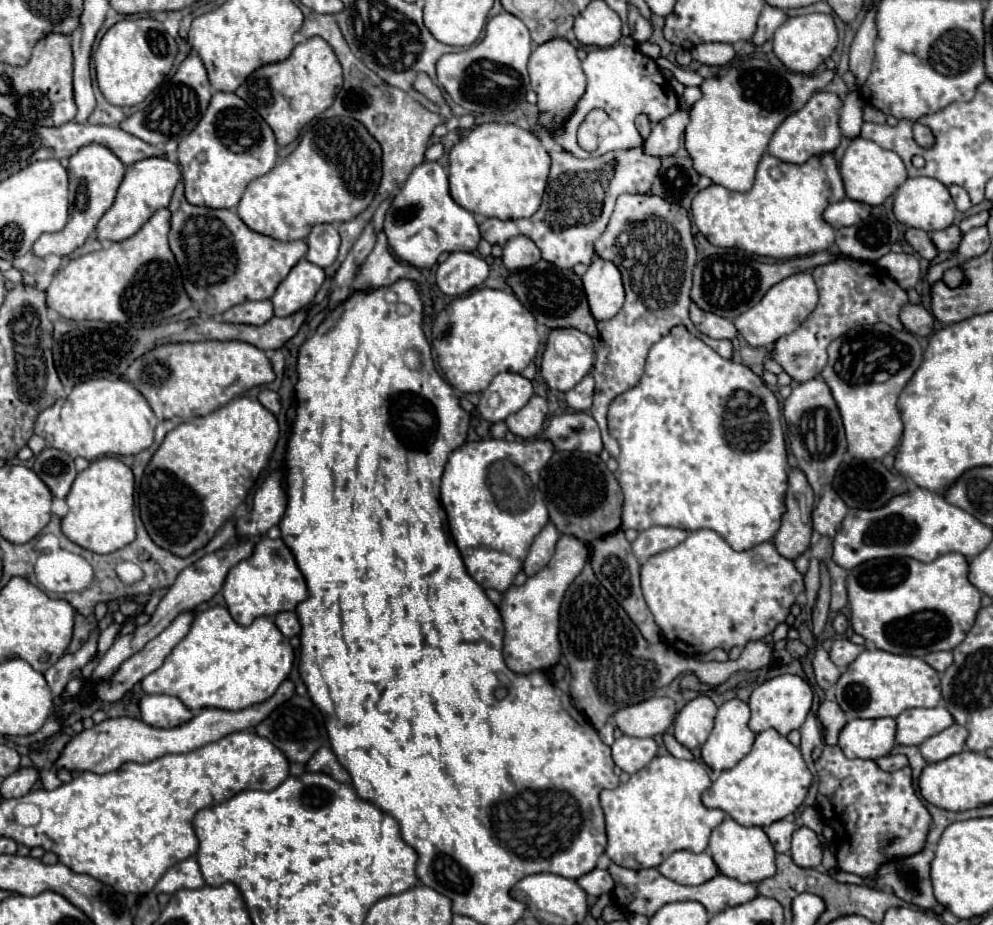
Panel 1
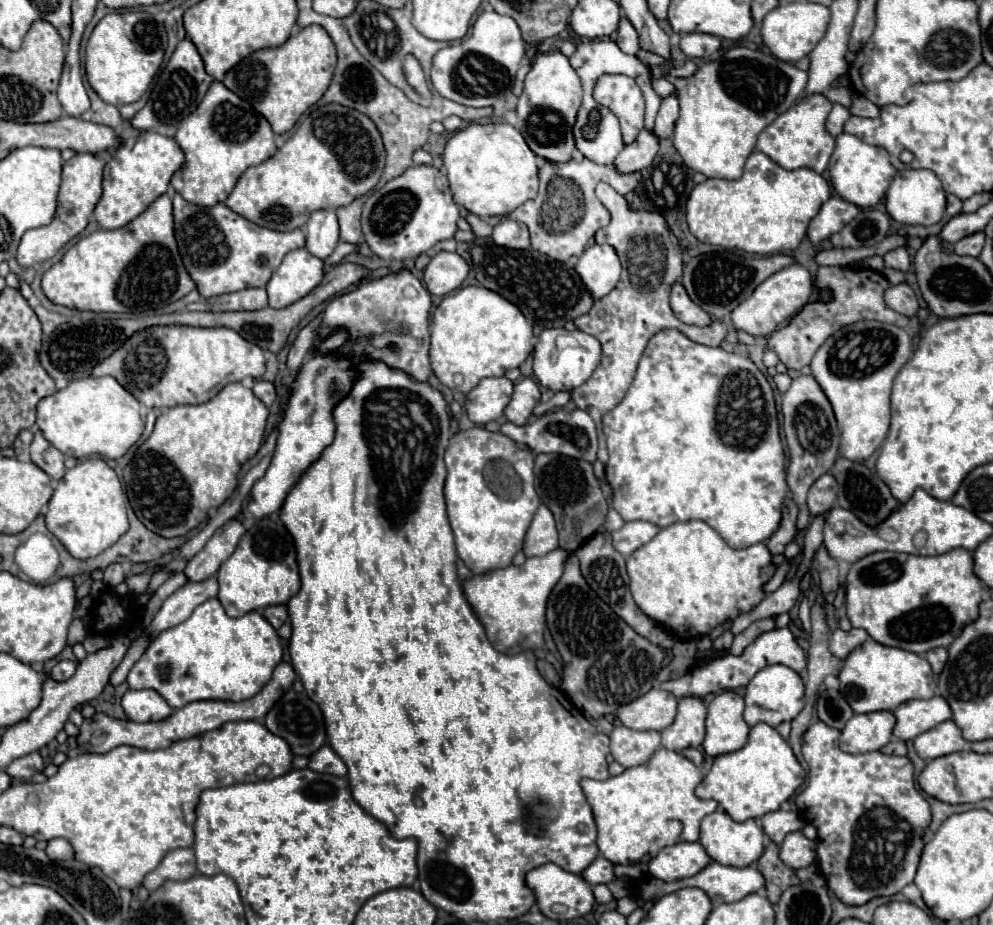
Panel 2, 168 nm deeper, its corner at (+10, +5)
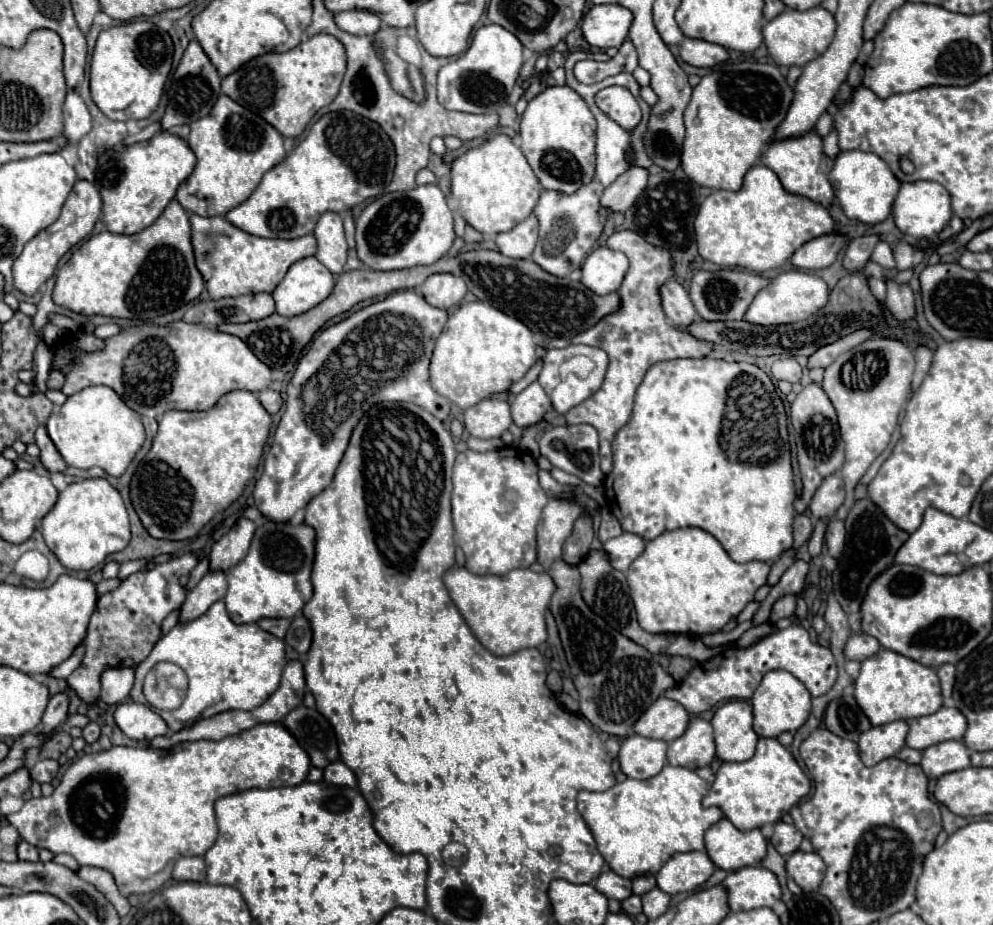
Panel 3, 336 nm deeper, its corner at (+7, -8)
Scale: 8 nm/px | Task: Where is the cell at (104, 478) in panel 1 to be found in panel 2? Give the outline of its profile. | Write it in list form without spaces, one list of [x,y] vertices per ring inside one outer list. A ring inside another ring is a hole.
[[[84,460],[70,468],[56,484],[46,512],[48,530],[78,558],[92,558],[128,532],[124,490],[116,472],[104,460]]]

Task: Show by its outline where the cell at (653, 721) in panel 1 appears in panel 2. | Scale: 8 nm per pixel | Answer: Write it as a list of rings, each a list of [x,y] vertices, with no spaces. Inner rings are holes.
[[[652,688],[638,700],[622,706],[616,716],[632,730],[662,730],[674,722],[678,698],[666,690]]]

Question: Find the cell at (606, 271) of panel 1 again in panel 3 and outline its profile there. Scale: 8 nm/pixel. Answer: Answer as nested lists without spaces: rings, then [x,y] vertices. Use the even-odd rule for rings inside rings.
[[[597,247],[583,263],[581,283],[597,295],[615,293],[627,273],[629,261],[621,251],[609,247]]]

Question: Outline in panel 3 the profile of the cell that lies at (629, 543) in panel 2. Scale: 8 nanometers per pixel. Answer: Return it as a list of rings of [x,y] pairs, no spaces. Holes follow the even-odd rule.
[[[623,533],[615,539],[605,541],[605,551],[609,555],[609,561],[615,569],[627,571],[629,565],[645,551],[647,541],[635,533]]]

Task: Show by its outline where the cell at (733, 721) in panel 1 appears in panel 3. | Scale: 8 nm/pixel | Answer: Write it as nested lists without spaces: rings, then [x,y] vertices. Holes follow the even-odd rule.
[[[727,701],[715,711],[711,725],[721,761],[747,761],[753,757],[759,737],[753,733],[751,723],[753,715],[747,701]]]

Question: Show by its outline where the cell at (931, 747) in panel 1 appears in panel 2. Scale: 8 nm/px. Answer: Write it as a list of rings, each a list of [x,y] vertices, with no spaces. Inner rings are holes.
[[[946,720],[936,728],[920,734],[914,740],[914,748],[922,760],[934,760],[952,752],[966,750],[968,742],[962,738],[962,732],[956,724],[952,720]]]

